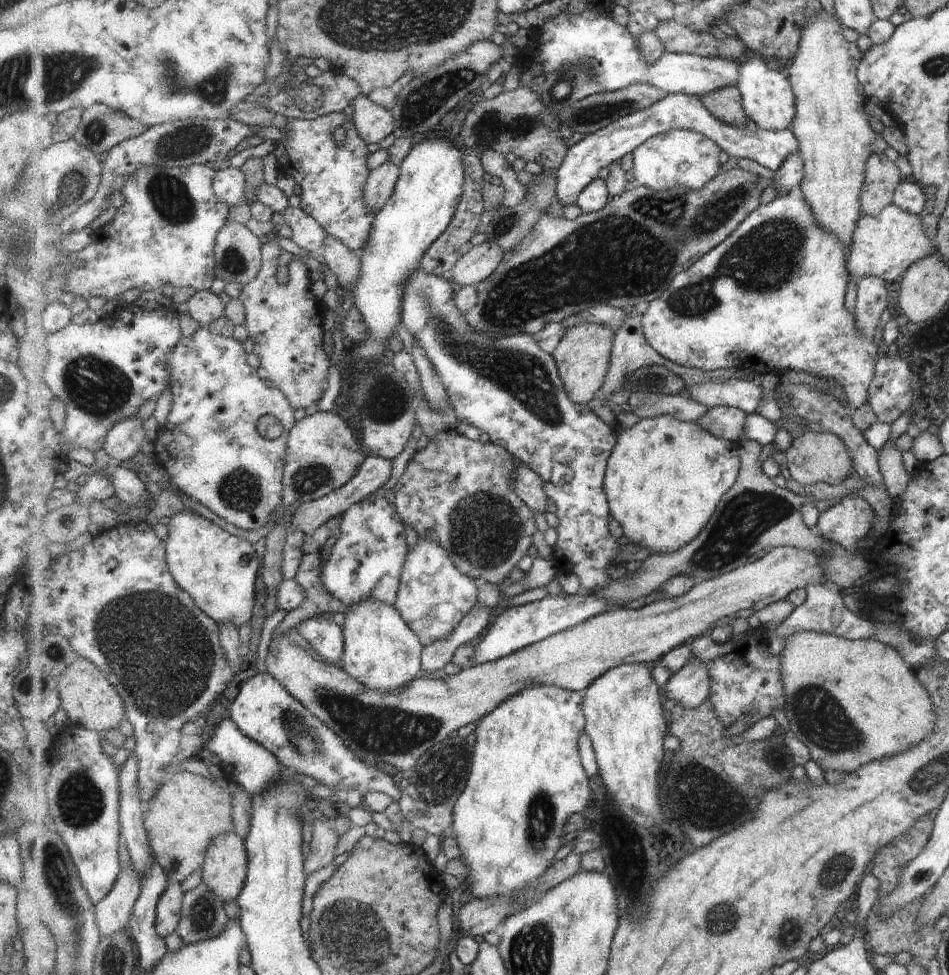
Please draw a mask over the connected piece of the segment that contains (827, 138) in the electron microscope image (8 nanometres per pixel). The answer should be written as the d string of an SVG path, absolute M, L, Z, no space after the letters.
M823 11L819 13L818 16L810 19L810 24L804 29L802 34L802 42L800 44L800 49L793 62L785 67L787 77L790 79L790 83L794 87L794 93L797 97L797 108L798 114L792 123L791 130L798 136L800 140L801 155L804 162L804 177L800 184L800 189L802 190L802 195L806 198L807 204L811 207L813 214L815 215L816 223L823 227L823 230L827 233L831 233L833 236L838 238L838 241L842 243L842 248L847 249L852 242L852 233L854 232L856 222L859 218L860 206L860 190L865 182L866 167L865 162L870 158L869 154L873 152L883 152L886 147L885 142L883 142L883 137L877 132L873 132L867 124L867 116L863 112L863 104L865 104L865 96L863 96L863 86L857 79L857 66L861 54L859 50L855 48L855 44L849 44L845 42L845 38L841 36L841 28L839 28L840 22L836 18L833 20L828 13Z

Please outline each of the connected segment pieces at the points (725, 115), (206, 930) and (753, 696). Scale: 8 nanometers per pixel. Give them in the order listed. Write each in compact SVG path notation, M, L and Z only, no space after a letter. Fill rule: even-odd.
M737 87L719 89L701 97L707 110L711 111L723 124L745 129L749 117L744 112L744 102L741 91Z
M201 882L184 894L182 919L176 930L187 945L194 945L225 932L230 922L224 902Z
M750 627L742 635L732 635L724 643L716 642L707 632L676 646L660 662L674 675L694 659L702 662L709 671L711 692L708 699L714 704L717 716L726 727L745 720L743 716L751 716L748 719L751 726L767 716L773 716L775 710L785 710L786 686L782 673L782 656L769 654L769 638L762 627Z

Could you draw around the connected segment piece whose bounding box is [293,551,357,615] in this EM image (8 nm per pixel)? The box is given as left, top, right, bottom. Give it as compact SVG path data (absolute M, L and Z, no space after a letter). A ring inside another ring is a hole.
M318 551L303 554L300 560L293 579L297 580L298 584L303 585L305 597L316 604L318 610L315 609L314 612L318 612L317 615L326 612L346 614L352 606L357 606L357 603L345 603L343 599L334 598L327 592L320 578L322 565Z

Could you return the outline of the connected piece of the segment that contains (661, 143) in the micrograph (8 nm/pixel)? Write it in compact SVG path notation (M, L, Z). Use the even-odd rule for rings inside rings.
M673 129L649 137L647 142L638 146L632 154L634 178L641 187L656 191L666 191L677 187L700 191L714 180L721 171L719 154L722 148L707 135L689 129Z

